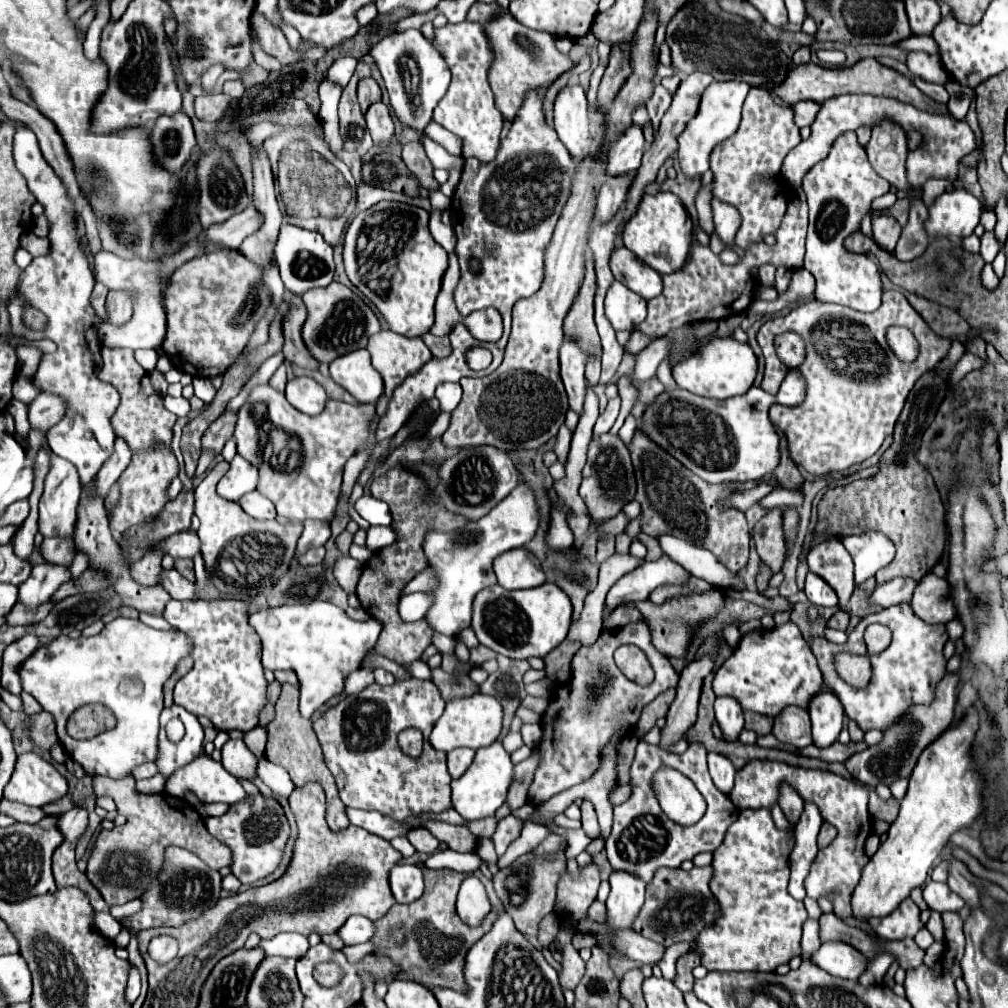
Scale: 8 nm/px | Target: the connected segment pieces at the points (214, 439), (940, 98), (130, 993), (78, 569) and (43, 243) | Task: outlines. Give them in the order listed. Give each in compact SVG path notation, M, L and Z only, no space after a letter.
M224 413L220 415L204 433L202 437L202 449L208 449L208 451L214 451L214 453L220 453L226 439L232 437L232 431L234 431L234 423L236 423L236 413Z
M914 79L914 83L916 83L916 87L922 91L922 93L926 93L930 99L934 99L936 103L948 103L948 99L950 99L950 95L946 93L946 89L942 87L942 85L932 85L932 83L926 83L926 81L922 81L922 79Z
M132 967L130 977L128 977L128 987L126 987L126 999L130 1001L130 1005L138 999L138 995L140 995L140 975L136 967Z
M78 550L70 567L72 579L77 579L88 567L89 561L87 555Z
M32 231L24 233L22 235L22 241L20 241L20 247L24 247L32 257L38 257L38 255L48 255L50 253L50 241L46 237L38 237L34 235Z

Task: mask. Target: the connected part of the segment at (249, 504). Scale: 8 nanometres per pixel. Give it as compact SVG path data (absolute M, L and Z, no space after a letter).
M258 491L246 493L240 499L240 507L254 519L276 519L276 511L274 511L272 501Z

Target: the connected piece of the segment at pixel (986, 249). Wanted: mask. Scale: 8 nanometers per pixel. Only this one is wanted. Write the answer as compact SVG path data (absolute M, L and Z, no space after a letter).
M994 231L984 233L982 239L980 239L980 243L982 243L982 247L980 247L980 255L982 255L982 259L984 259L986 263L992 263L994 257L998 255L998 251L1002 249L1002 243L1000 243L998 237L994 235Z

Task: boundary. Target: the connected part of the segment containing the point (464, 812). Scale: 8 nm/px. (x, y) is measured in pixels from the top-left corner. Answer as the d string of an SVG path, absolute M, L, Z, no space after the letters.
M496 741L490 747L478 749L474 763L466 771L466 775L462 775L458 781L452 781L452 805L468 821L492 817L496 809L504 805L512 781L514 781L514 763L510 761L510 753L506 753L502 743Z

